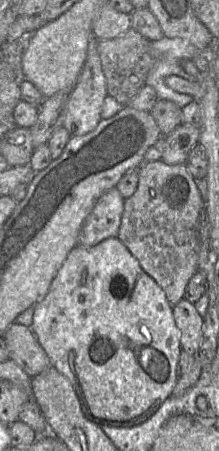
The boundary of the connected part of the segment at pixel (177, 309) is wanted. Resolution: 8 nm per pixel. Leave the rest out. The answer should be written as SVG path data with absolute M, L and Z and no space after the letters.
M182 298L173 306L173 317L180 330L182 350L190 354L199 351L203 337L203 317L195 305Z

